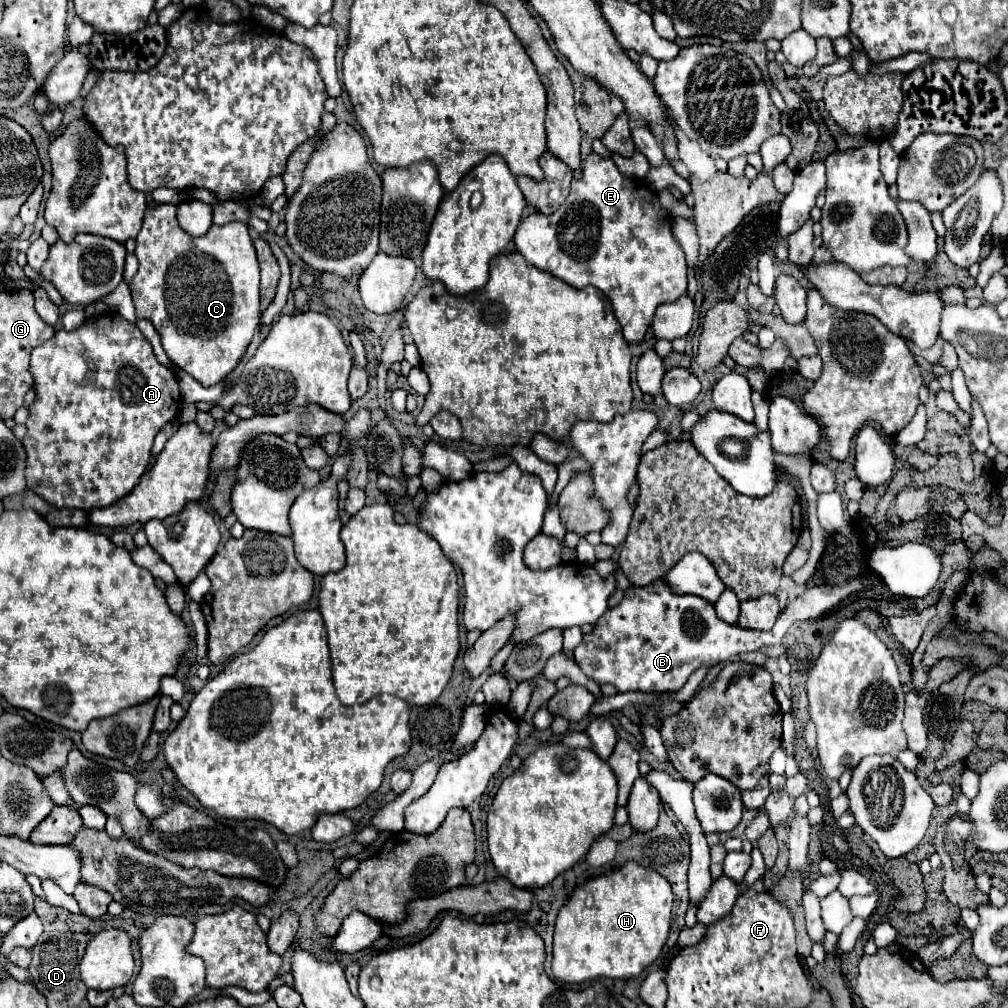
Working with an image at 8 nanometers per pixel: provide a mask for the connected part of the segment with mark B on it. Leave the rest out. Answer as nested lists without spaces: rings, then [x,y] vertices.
[[[657,579],[657,581],[653,581],[651,585],[645,585],[645,587],[633,587],[633,585],[631,585],[631,587],[625,591],[623,601],[621,601],[615,609],[609,609],[609,611],[595,623],[595,629],[583,637],[581,645],[575,649],[575,663],[577,663],[579,669],[581,669],[589,679],[593,679],[597,685],[609,683],[609,685],[613,685],[619,693],[625,693],[625,691],[645,691],[645,693],[665,693],[665,691],[669,691],[669,693],[673,693],[673,691],[679,691],[679,689],[685,685],[685,681],[689,679],[689,675],[691,675],[693,671],[697,671],[699,667],[713,667],[713,665],[719,665],[719,663],[729,661],[731,657],[735,657],[735,655],[739,655],[739,653],[757,651],[761,649],[763,645],[773,645],[773,643],[777,643],[777,641],[779,641],[779,639],[775,637],[773,631],[763,633],[763,631],[743,629],[743,627],[739,627],[739,625],[737,625],[737,627],[729,627],[729,623],[725,623],[725,621],[722,621],[715,615],[713,603],[709,603],[707,599],[697,597],[697,595],[677,595],[677,593],[671,591],[671,587],[667,585],[665,579]]]

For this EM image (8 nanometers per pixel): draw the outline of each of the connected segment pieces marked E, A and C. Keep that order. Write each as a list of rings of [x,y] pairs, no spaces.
[[[595,153],[583,161],[581,179],[571,183],[569,197],[555,213],[531,213],[519,223],[515,245],[529,265],[559,277],[567,285],[575,289],[593,285],[603,291],[613,303],[615,317],[623,327],[623,337],[627,343],[639,343],[645,337],[659,305],[677,301],[687,293],[687,263],[681,247],[673,239],[669,211],[661,207],[653,189],[625,177],[619,173],[613,159],[605,159]]]
[[[111,311],[109,315],[103,315],[101,319],[87,319],[75,331],[65,331],[65,329],[57,331],[53,339],[49,339],[43,345],[33,349],[33,353],[31,353],[31,371],[33,371],[33,377],[35,377],[37,401],[29,407],[31,417],[25,423],[27,425],[27,435],[23,439],[23,445],[27,449],[27,487],[31,491],[35,491],[37,495],[41,495],[43,499],[47,499],[53,507],[69,507],[69,509],[85,509],[85,511],[91,511],[95,507],[109,507],[111,503],[115,503],[121,497],[125,497],[133,489],[133,485],[145,473],[145,469],[149,465],[155,435],[159,433],[159,429],[165,423],[173,421],[177,417],[177,413],[179,413],[181,393],[179,393],[179,385],[177,385],[175,375],[167,367],[157,363],[151,343],[137,329],[137,325],[125,321],[115,311]]]
[[[157,205],[145,211],[141,233],[137,235],[135,255],[139,259],[139,271],[129,283],[137,317],[149,319],[161,335],[163,349],[169,359],[197,379],[203,387],[211,387],[225,379],[241,361],[247,345],[253,339],[255,327],[261,321],[259,309],[259,265],[255,247],[251,245],[249,227],[241,221],[227,225],[211,225],[201,237],[191,237],[181,231],[177,217],[177,205]]]

